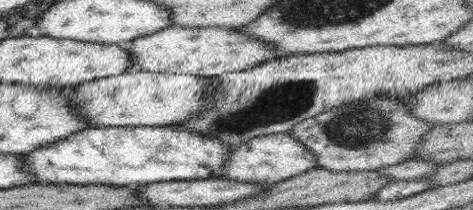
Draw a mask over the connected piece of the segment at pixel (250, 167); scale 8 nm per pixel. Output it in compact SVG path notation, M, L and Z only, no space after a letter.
M283 132L259 136L237 145L229 161L221 169L221 178L265 185L282 182L313 168L317 168L317 158L313 156L313 150L301 144L289 132Z

